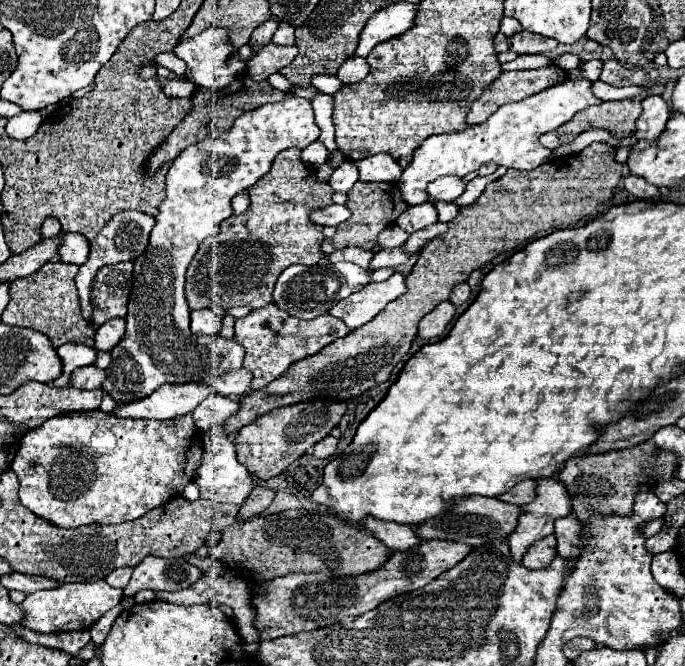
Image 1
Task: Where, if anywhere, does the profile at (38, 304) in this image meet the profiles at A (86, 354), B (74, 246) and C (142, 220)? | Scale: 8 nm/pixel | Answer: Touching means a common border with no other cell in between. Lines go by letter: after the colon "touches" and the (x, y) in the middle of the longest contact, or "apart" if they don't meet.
A: touches (70, 342)
B: touches (69, 263)
C: touches (78, 298)

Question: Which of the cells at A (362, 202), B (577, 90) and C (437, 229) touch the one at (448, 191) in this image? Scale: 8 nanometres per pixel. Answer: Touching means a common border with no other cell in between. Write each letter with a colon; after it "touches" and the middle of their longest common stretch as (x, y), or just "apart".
A: apart
B: touches (439, 177)
C: apart

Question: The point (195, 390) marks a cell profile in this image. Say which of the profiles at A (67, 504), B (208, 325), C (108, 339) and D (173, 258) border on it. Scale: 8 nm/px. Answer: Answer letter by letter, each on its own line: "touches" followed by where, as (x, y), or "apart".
A: touches (149, 418)
B: apart
C: apart
D: touches (161, 386)

